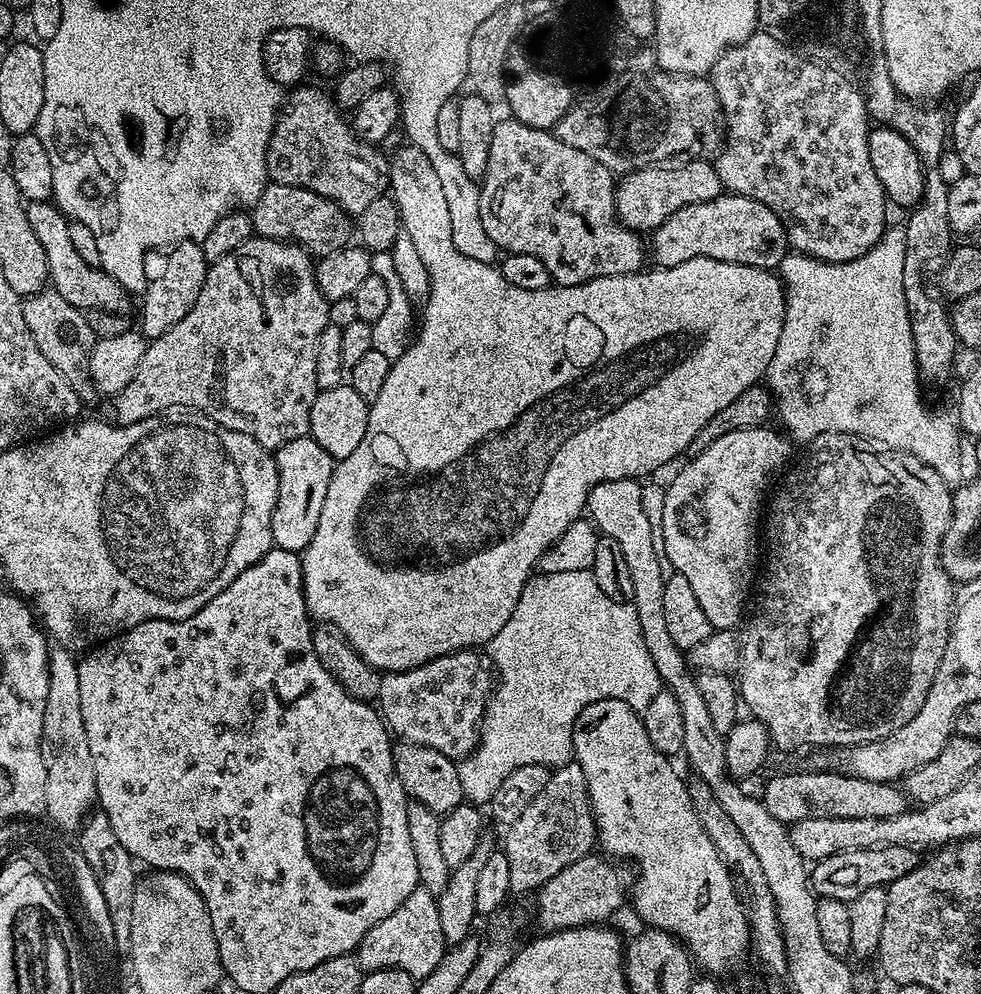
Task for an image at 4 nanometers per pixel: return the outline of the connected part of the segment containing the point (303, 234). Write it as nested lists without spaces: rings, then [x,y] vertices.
[[[269,183],[251,206],[250,219],[255,235],[264,236],[267,240],[295,241],[316,258],[349,247],[351,240],[348,239],[354,236],[354,224],[348,213],[334,201],[298,186]]]

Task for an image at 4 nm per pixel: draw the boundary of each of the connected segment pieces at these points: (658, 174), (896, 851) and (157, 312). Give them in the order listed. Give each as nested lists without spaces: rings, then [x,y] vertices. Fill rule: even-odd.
[[[688,158],[681,168],[668,168],[672,166],[653,166],[651,168],[635,168],[633,172],[621,175],[616,187],[616,219],[624,225],[625,228],[631,228],[637,234],[651,233],[658,226],[662,226],[662,222],[666,222],[666,218],[670,218],[678,210],[682,210],[691,204],[698,202],[710,202],[714,198],[718,198],[722,194],[722,185],[715,167],[711,163],[708,164],[704,160],[696,160],[700,158]]]
[[[882,846],[866,850],[846,850],[825,860],[815,861],[810,868],[810,883],[813,893],[820,898],[834,898],[845,902],[858,898],[862,890],[884,888],[898,882],[913,872],[922,862],[922,856],[915,848],[906,846]]]
[[[180,242],[167,250],[148,252],[144,257],[144,317],[138,325],[139,331],[145,337],[155,338],[166,334],[170,326],[178,326],[190,314],[194,302],[198,302],[209,267],[203,247],[196,242]]]

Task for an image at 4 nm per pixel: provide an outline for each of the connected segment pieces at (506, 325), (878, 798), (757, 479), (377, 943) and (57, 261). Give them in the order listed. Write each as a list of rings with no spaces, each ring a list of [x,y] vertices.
[[[403,147],[390,156],[387,187],[398,206],[400,227],[410,242],[414,242],[414,250],[418,250],[418,258],[422,258],[428,271],[424,321],[421,324],[419,321],[418,331],[402,358],[392,361],[390,374],[386,374],[386,382],[382,390],[378,390],[378,398],[370,401],[368,425],[358,450],[333,467],[330,484],[326,486],[326,502],[322,502],[322,514],[318,514],[318,530],[314,530],[314,538],[310,538],[300,556],[309,617],[335,629],[381,674],[405,672],[451,652],[488,645],[494,634],[506,626],[510,614],[514,614],[524,584],[539,565],[542,554],[575,520],[581,519],[590,490],[607,480],[636,480],[648,476],[675,456],[683,457],[694,434],[698,434],[718,410],[730,406],[738,394],[757,387],[767,377],[784,321],[784,286],[775,271],[714,258],[690,258],[690,262],[678,266],[656,266],[653,272],[641,270],[627,272],[624,276],[603,276],[585,280],[583,284],[522,290],[506,282],[499,267],[466,258],[456,249],[450,230],[450,209],[446,206],[446,194],[442,194],[438,173],[422,150]]]
[[[843,771],[836,772],[784,772],[768,780],[764,805],[778,822],[786,825],[797,824],[811,816],[818,818],[894,818],[901,816],[906,810],[906,796],[895,783],[883,784],[882,782],[870,782],[866,778],[850,776]]]
[[[772,426],[730,430],[730,434],[722,434],[718,442],[710,442],[710,446],[702,450],[702,454],[691,457],[687,461],[689,464],[666,484],[665,506],[658,527],[662,552],[667,563],[673,564],[671,567],[674,571],[682,574],[686,582],[690,582],[690,590],[694,590],[694,598],[698,598],[698,606],[702,606],[702,614],[706,614],[708,623],[713,629],[735,629],[740,615],[741,620],[745,615],[744,603],[748,600],[748,591],[751,588],[753,591],[754,588],[752,571],[755,568],[757,571],[758,561],[762,556],[761,520],[762,509],[766,504],[766,493],[773,487],[777,477],[789,467],[793,459],[792,447],[794,447],[793,441],[787,435],[779,436]]]
[[[418,886],[410,894],[410,898],[406,898],[406,902],[402,902],[402,906],[394,910],[394,914],[382,918],[378,926],[369,930],[366,938],[362,938],[362,942],[356,947],[354,959],[364,974],[397,968],[419,978],[430,974],[430,970],[434,970],[434,966],[442,962],[445,951],[446,941],[442,934],[442,922],[438,918],[436,897],[430,894],[430,890]]]
[[[32,202],[27,205],[30,227],[34,230],[35,237],[42,244],[42,251],[46,254],[46,266],[48,267],[48,279],[51,287],[70,306],[81,310],[93,312],[127,313],[128,292],[123,288],[117,277],[110,275],[103,268],[91,268],[78,258],[78,250],[70,246],[70,223],[67,216],[52,202]]]

